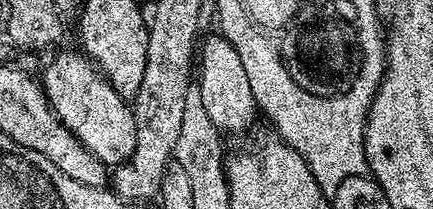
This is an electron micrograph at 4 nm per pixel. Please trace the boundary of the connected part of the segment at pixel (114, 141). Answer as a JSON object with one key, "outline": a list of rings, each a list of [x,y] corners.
{"outline":[[[59,50],[54,60],[40,75],[46,96],[58,119],[90,151],[107,165],[125,163],[136,149],[136,121],[131,104],[112,89],[112,85],[85,54]]]}

